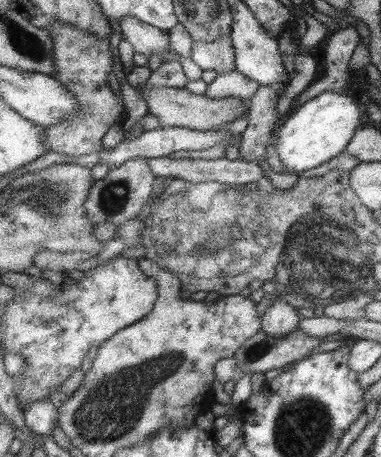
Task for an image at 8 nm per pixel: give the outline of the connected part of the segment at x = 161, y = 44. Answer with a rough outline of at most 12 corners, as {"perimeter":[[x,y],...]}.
{"perimeter":[[131,16],[119,18],[122,38],[143,63],[162,61],[168,33]]}

